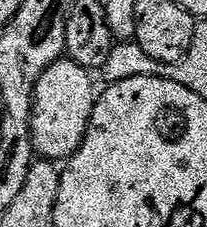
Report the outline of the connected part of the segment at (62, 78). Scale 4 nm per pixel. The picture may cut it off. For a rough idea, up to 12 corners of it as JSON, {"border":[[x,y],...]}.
{"border":[[61,57],[32,94],[32,150],[67,161],[98,98],[89,68]]}

